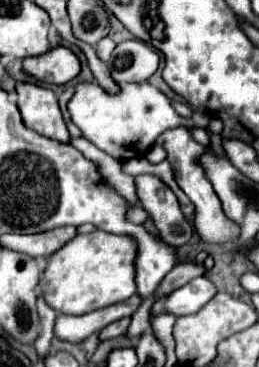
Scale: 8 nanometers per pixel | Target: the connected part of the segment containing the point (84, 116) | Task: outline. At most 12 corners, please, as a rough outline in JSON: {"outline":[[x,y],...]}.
{"outline":[[149,83],[73,87],[71,121],[117,161],[185,125]]}

